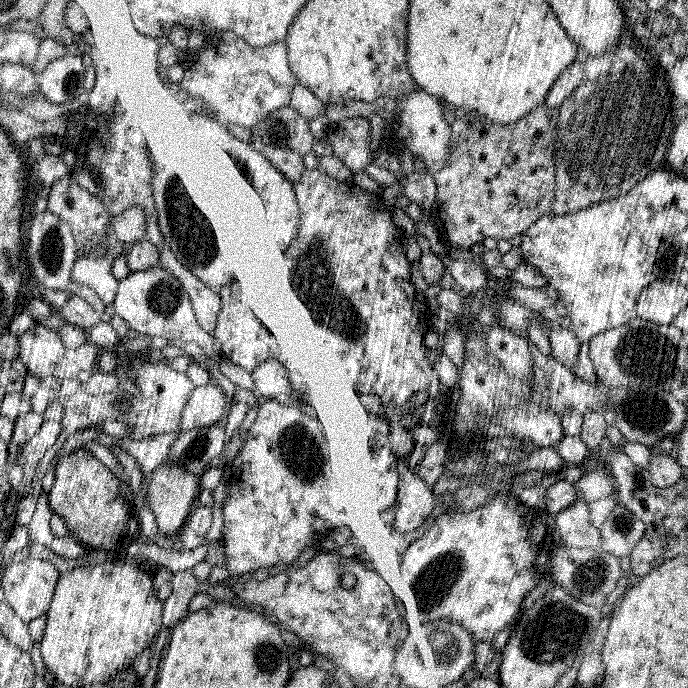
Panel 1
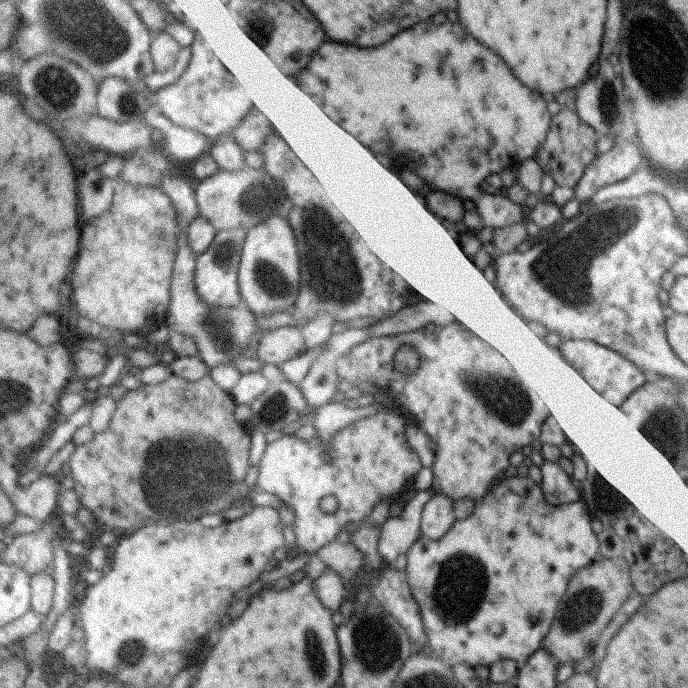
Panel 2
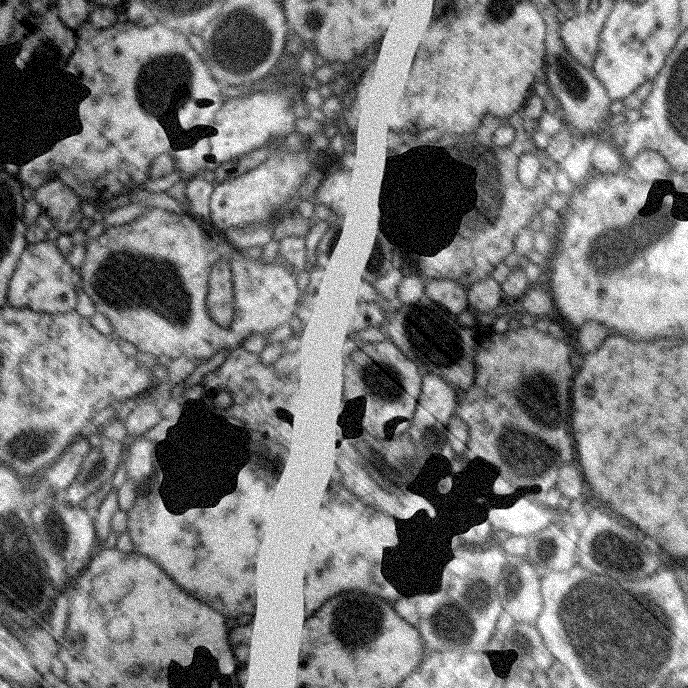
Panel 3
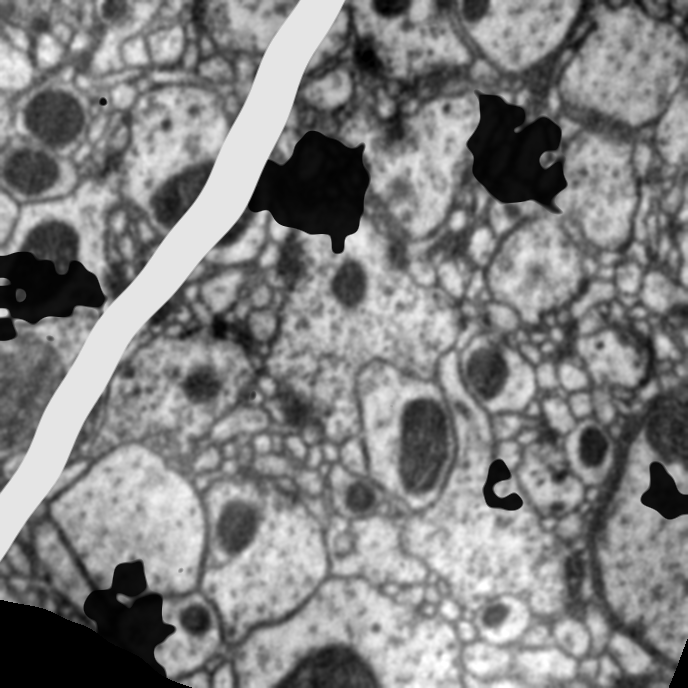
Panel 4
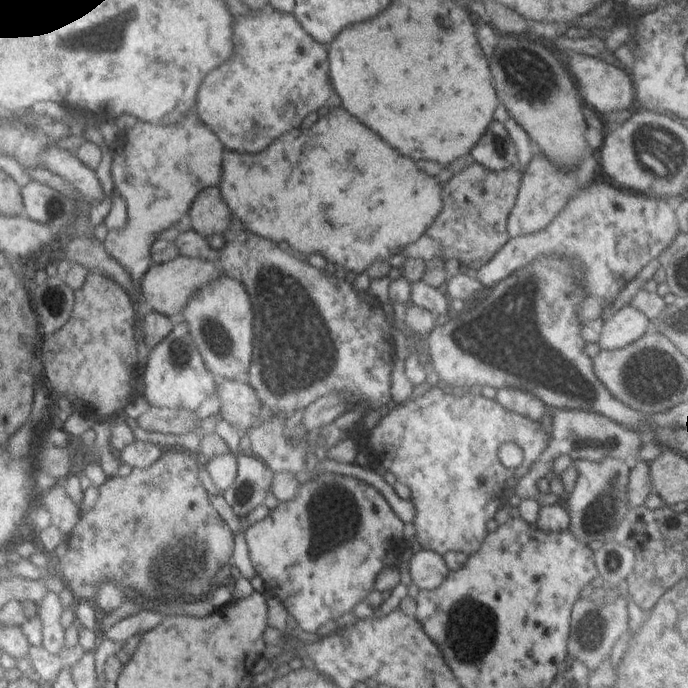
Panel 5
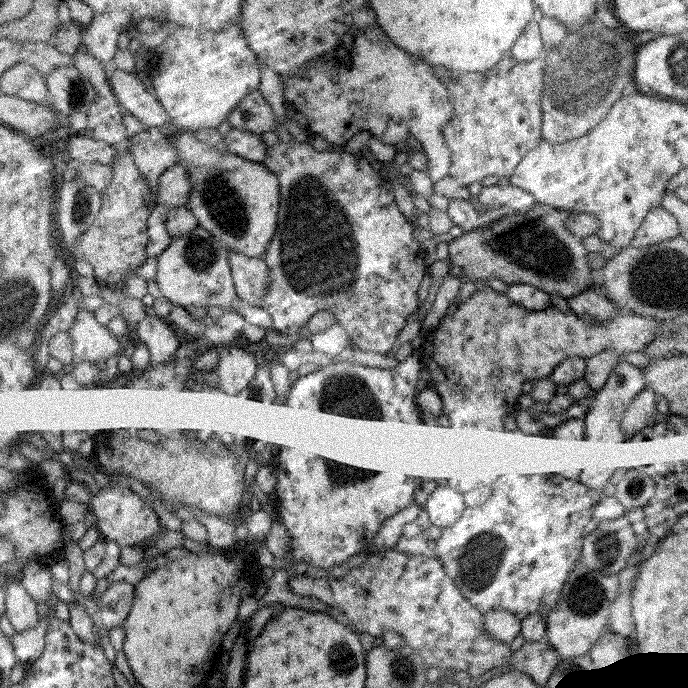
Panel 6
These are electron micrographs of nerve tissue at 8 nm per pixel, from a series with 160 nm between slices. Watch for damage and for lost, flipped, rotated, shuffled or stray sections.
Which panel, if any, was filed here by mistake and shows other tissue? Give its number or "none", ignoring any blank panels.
none

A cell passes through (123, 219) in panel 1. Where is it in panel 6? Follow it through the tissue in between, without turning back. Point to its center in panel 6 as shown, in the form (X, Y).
(175, 187)

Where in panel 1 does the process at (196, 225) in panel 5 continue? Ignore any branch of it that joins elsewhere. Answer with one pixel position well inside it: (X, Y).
(286, 129)

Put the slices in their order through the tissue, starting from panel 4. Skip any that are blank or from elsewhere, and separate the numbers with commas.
4, 1, 6, 5, 2, 3

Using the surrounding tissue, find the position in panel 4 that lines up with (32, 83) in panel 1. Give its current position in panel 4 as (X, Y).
(546, 616)

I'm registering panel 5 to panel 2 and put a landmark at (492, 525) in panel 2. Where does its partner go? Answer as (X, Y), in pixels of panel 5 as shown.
(485, 569)

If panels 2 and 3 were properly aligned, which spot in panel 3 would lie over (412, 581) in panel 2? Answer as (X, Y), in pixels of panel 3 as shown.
(209, 92)

